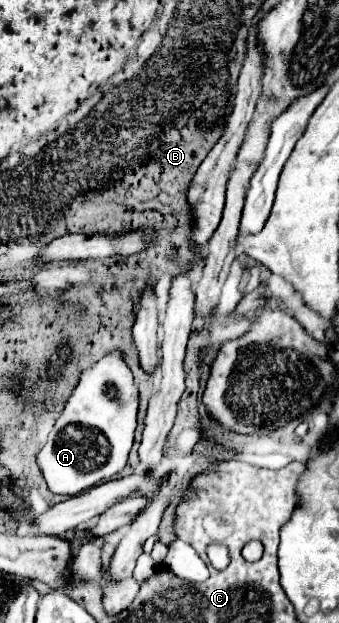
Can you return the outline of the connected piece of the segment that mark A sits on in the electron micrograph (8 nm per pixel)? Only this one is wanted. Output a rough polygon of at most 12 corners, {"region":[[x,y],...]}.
{"region":[[108,352],[66,402],[38,466],[52,494],[118,474],[138,386]]}

